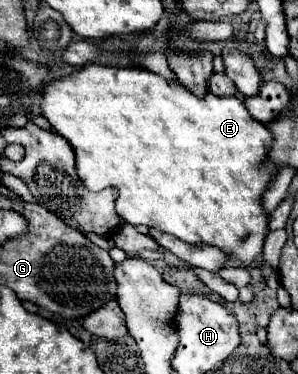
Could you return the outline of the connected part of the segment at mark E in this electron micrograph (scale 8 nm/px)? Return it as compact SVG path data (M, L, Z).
M92 63L92 65L84 65L82 69L66 75L58 81L48 83L44 87L44 93L42 93L40 111L48 119L50 127L72 145L74 155L76 155L76 175L82 181L82 185L86 189L92 189L92 191L100 191L104 187L118 189L116 207L118 207L118 215L126 223L130 223L134 227L154 227L154 229L160 229L164 233L170 233L170 235L174 235L186 243L214 245L214 247L222 249L226 255L238 259L246 267L252 267L256 257L262 253L264 237L268 233L268 217L262 209L262 195L276 177L276 167L266 161L266 149L268 149L268 145L272 145L272 135L268 133L264 123L252 121L252 117L248 115L248 111L244 109L240 99L216 97L212 93L206 93L204 97L196 97L182 83L170 81L170 79L160 77L148 69L142 69L142 67L106 67L106 65L94 65Z

